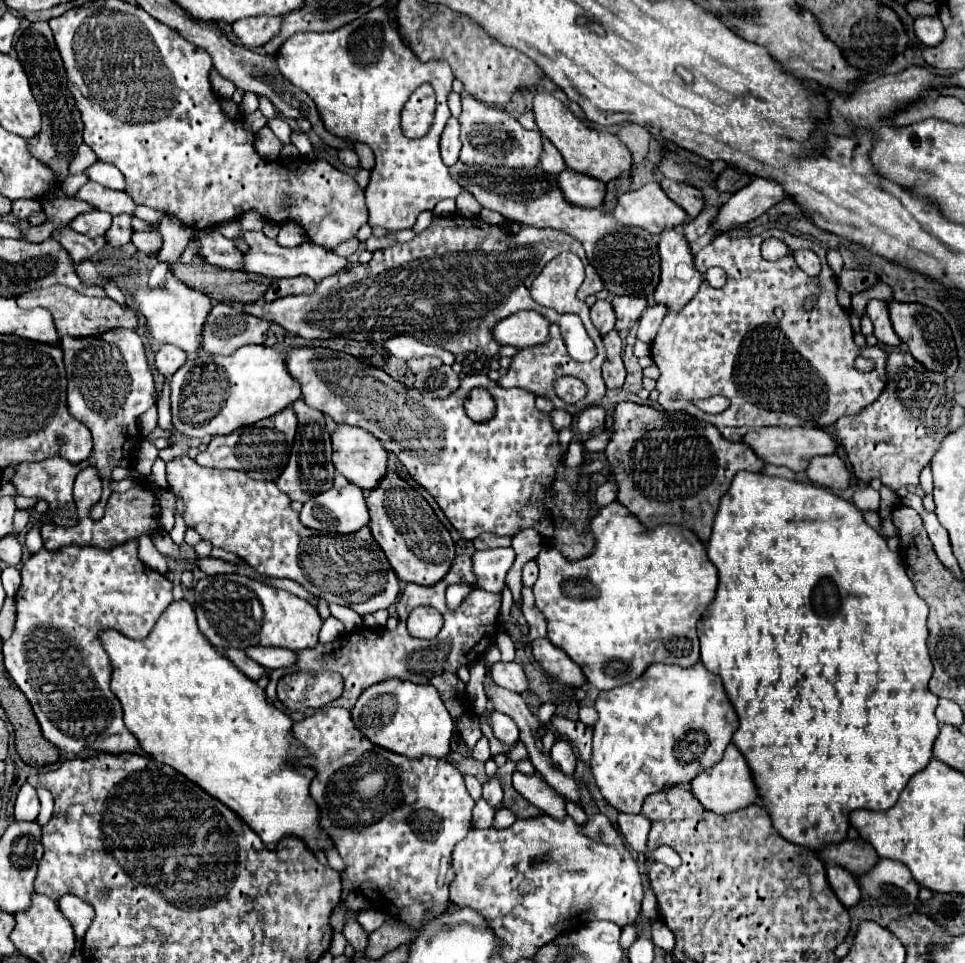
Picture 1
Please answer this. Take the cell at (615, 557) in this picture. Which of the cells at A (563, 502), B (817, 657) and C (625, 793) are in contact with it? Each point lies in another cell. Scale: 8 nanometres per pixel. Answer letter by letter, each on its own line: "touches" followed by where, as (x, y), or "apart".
A: touches (578, 557)
B: touches (710, 603)
C: touches (647, 668)

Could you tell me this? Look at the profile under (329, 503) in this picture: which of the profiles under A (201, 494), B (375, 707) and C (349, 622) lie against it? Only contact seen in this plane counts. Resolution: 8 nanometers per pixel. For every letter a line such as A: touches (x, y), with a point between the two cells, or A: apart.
A: touches (326, 531)
B: apart
C: apart

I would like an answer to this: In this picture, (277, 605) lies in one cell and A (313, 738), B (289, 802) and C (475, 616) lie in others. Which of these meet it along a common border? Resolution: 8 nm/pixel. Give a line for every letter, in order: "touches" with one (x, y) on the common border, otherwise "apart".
A: apart
B: touches (202, 633)
C: touches (305, 648)

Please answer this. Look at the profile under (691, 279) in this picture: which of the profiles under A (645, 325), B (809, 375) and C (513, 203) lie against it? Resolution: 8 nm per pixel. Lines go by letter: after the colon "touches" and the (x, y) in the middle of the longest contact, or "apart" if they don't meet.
A: touches (661, 303)
B: touches (687, 300)
C: touches (659, 267)

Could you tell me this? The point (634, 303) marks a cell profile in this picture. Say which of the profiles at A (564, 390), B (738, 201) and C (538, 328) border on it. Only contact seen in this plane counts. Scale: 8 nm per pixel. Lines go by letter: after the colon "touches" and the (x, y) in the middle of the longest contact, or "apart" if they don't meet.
A: apart
B: apart
C: apart

